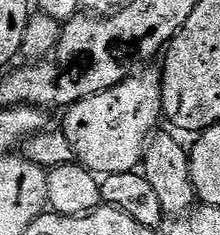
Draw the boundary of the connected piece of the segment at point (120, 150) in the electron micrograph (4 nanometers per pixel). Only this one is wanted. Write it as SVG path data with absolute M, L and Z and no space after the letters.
M148 67L141 75L133 74L110 89L73 103L63 112L63 115L62 132L70 143L70 149L75 155L75 162L80 166L85 167L87 171L91 171L97 177L137 170L144 158L144 148L147 147L150 136L157 130L156 122L161 122L162 119L160 71L157 68Z

